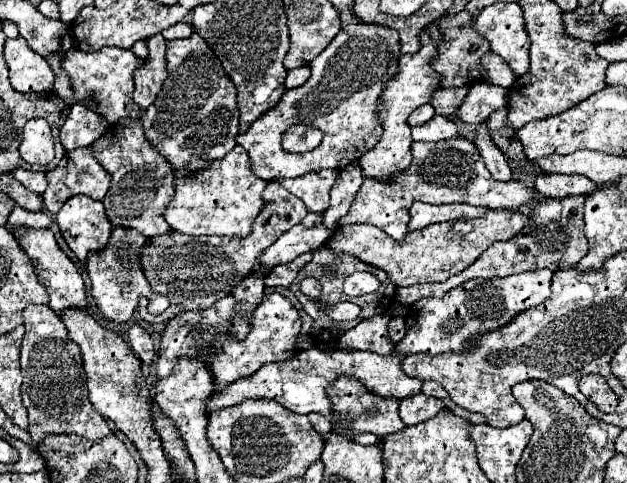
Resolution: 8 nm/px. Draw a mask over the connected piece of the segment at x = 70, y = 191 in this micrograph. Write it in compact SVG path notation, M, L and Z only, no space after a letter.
M82 147L82 149L76 149L76 151L66 151L64 153L64 159L52 169L46 173L46 179L48 179L48 189L44 191L44 207L50 211L50 213L58 213L58 209L64 205L64 201L68 197L74 197L74 195L90 195L92 199L102 199L108 191L108 173L104 171L104 167L100 167L100 163L96 163L96 157L92 155L92 147Z

